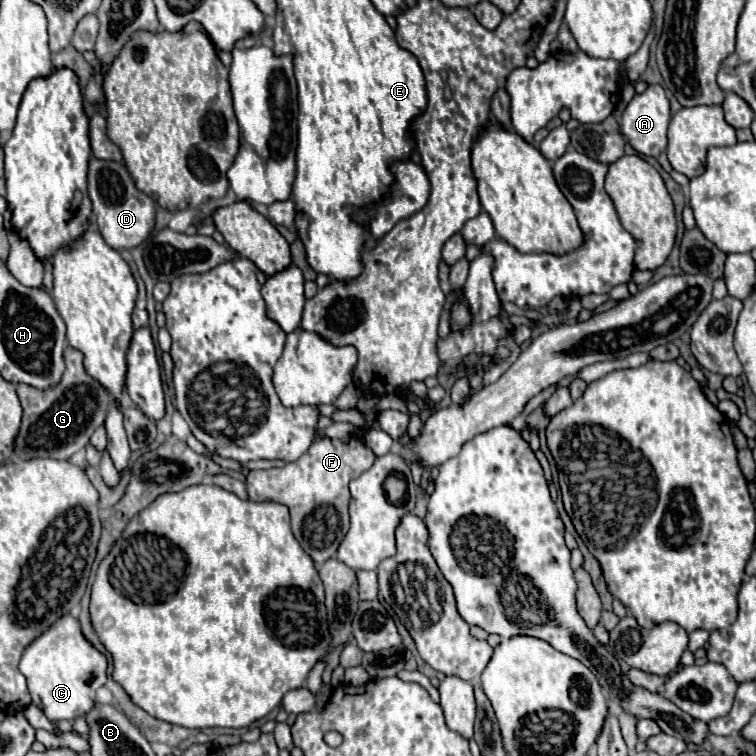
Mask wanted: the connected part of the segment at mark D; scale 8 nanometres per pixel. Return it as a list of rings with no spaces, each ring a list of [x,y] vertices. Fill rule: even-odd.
[[[90,159],[88,193],[92,199],[92,213],[104,241],[114,249],[132,249],[140,245],[154,227],[154,201],[136,189],[124,163]]]

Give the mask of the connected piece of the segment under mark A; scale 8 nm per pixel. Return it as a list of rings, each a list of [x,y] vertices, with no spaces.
[[[648,85],[642,95],[634,95],[622,113],[620,133],[628,139],[632,149],[646,157],[658,157],[666,149],[666,131],[670,123],[670,105],[664,89],[660,85]]]

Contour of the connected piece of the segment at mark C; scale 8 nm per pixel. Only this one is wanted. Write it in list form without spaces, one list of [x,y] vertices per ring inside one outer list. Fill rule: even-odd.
[[[62,615],[42,635],[38,635],[22,653],[20,671],[28,681],[32,703],[56,723],[76,719],[94,707],[96,691],[106,683],[106,657],[84,637],[80,621],[72,615]]]

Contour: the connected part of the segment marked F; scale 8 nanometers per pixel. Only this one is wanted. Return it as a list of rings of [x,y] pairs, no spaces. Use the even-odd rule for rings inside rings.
[[[322,437],[312,441],[310,449],[296,461],[286,463],[280,469],[250,471],[246,487],[252,501],[274,501],[290,509],[292,533],[302,545],[302,549],[312,557],[316,565],[328,561],[336,555],[342,539],[350,529],[350,489],[348,483],[368,471],[376,455],[360,439],[340,441]],[[340,521],[340,531],[338,531]]]

